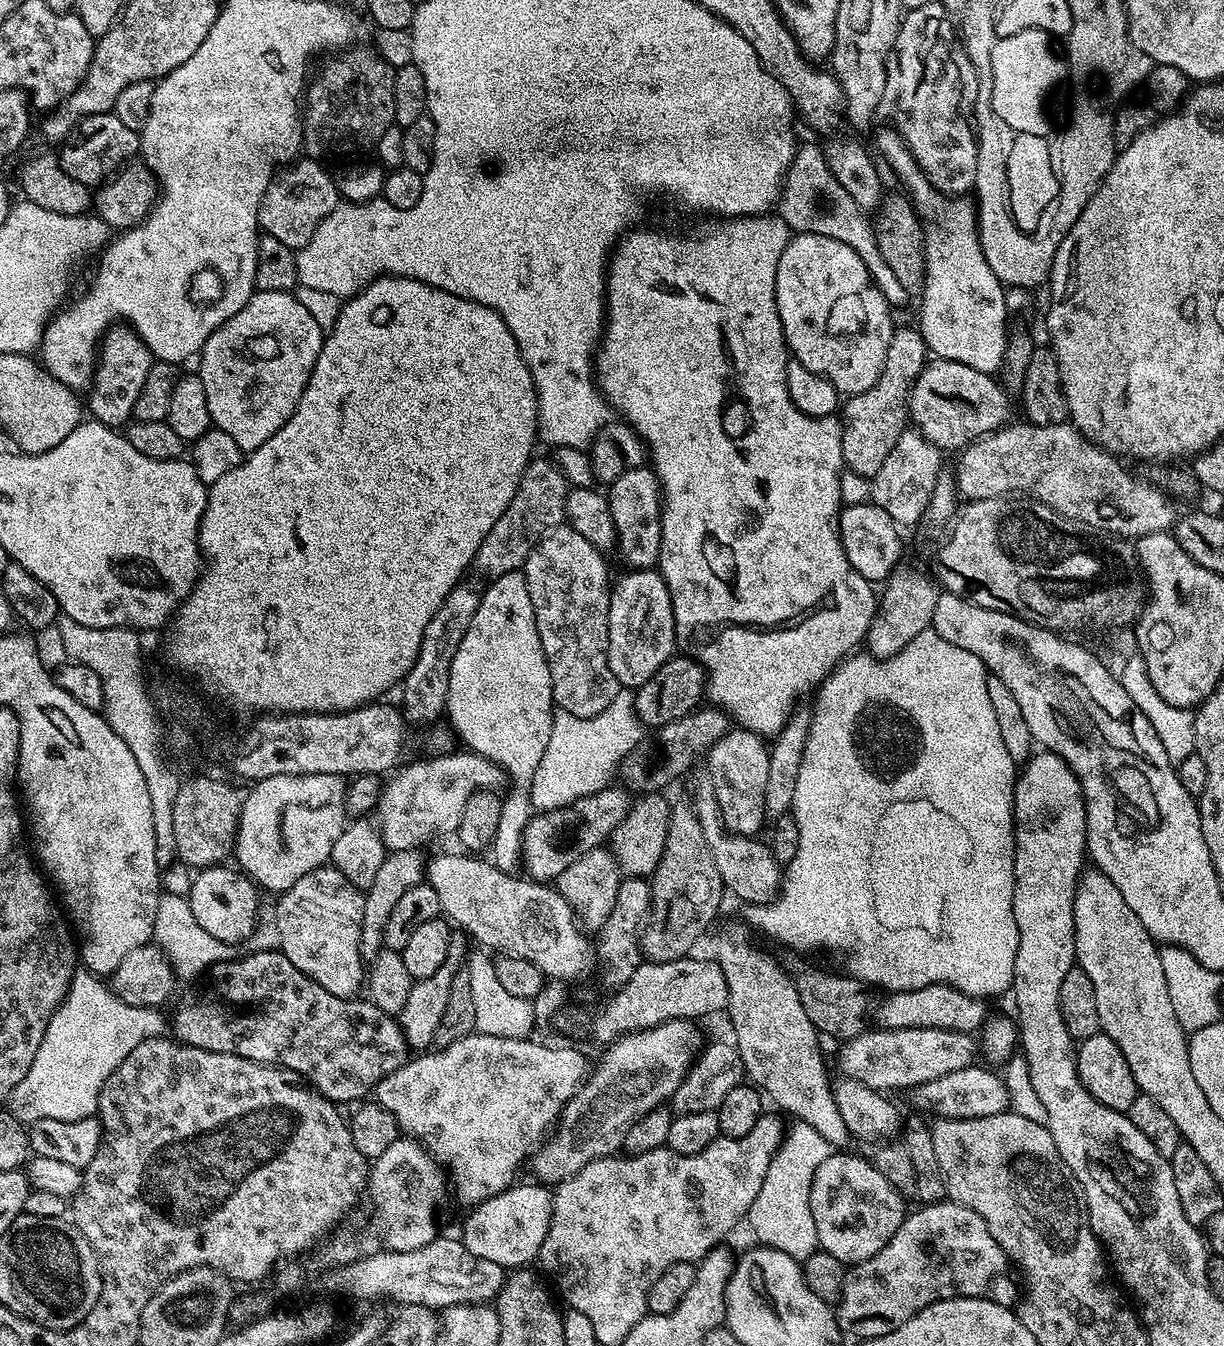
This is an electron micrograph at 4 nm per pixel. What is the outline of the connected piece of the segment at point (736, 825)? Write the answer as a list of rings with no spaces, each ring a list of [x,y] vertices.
[[[736,726],[718,738],[706,753],[706,770],[710,778],[714,778],[714,794],[718,794],[724,824],[739,836],[755,837],[763,824],[765,827],[766,777],[770,767],[768,749],[765,737]]]

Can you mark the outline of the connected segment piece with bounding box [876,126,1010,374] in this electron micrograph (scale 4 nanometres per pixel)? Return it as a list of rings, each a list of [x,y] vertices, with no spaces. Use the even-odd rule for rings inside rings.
[[[891,127],[884,129],[876,136],[876,148],[884,155],[886,163],[892,167],[892,172],[904,183],[903,191],[919,219],[926,227],[923,229],[924,244],[924,280],[919,289],[920,321],[918,327],[924,344],[933,357],[950,362],[962,362],[962,366],[970,366],[989,374],[1000,371],[1000,364],[1004,360],[1004,351],[1007,348],[1008,332],[1004,326],[1008,322],[1010,309],[1005,285],[986,266],[986,258],[982,254],[982,246],[978,235],[978,208],[972,205],[968,198],[953,198],[929,182],[928,176],[920,169],[918,162],[912,156],[912,151],[904,143],[899,132]]]

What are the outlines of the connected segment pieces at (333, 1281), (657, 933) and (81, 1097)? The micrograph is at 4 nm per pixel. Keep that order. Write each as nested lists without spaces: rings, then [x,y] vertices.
[[[437,1235],[426,1246],[409,1252],[379,1252],[365,1260],[329,1271],[324,1284],[330,1291],[340,1291],[356,1300],[372,1300],[375,1296],[393,1296],[397,1305],[421,1304],[443,1310],[454,1304],[488,1304],[503,1290],[506,1269],[498,1262],[478,1258],[466,1250],[463,1239]]]
[[[674,800],[670,810],[666,846],[649,881],[651,910],[640,936],[641,953],[651,963],[687,957],[713,922],[726,890],[691,801]]]
[[[77,970],[72,975],[72,984],[68,987],[67,998],[56,1007],[56,1013],[48,1020],[46,1034],[42,1038],[42,1046],[38,1046],[38,1054],[34,1054],[34,1062],[30,1070],[26,1070],[26,1078],[14,1086],[6,1104],[13,1118],[25,1126],[30,1126],[42,1118],[58,1118],[62,1122],[74,1122],[87,1116],[96,1116],[96,1107],[102,1086],[118,1070],[122,1058],[134,1050],[151,1036],[159,1036],[165,1031],[166,1020],[155,1008],[143,1008],[122,1002],[112,993],[107,983],[101,982],[87,970]]]

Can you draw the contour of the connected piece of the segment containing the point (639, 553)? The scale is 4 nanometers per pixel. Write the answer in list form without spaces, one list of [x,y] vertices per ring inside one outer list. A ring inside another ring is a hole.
[[[651,467],[626,469],[607,489],[608,509],[616,527],[616,548],[632,570],[652,570],[660,562],[660,509],[662,493],[660,482]]]

